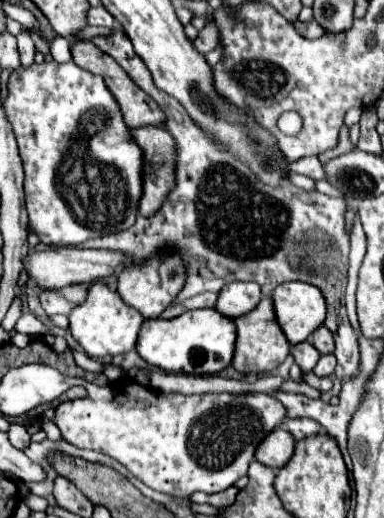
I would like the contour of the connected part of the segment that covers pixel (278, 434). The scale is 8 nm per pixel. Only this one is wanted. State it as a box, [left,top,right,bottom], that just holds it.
[255,427,295,469]

